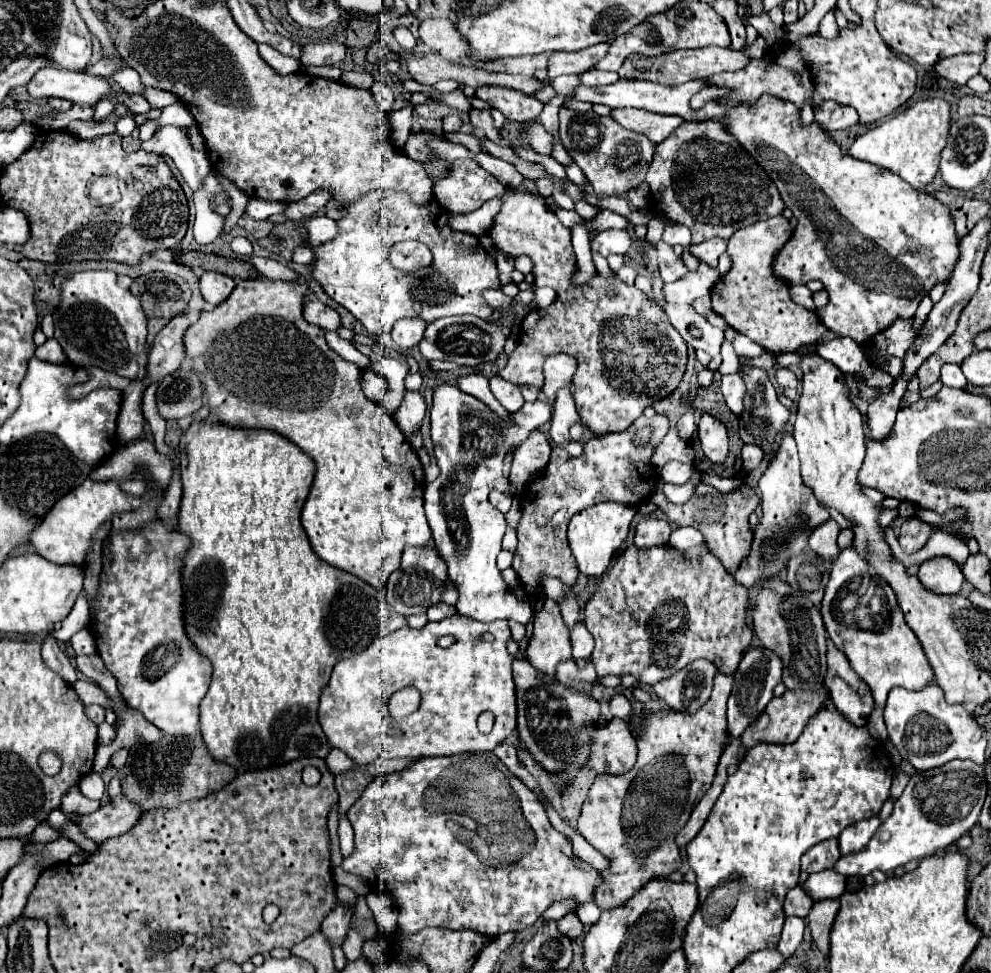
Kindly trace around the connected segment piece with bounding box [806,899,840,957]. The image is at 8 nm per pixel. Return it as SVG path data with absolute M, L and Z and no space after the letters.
M822 899L822 901L814 901L814 905L806 917L812 939L824 957L828 957L828 949L830 949L828 935L830 935L830 927L834 923L838 909L840 909L840 903L836 899L834 901Z

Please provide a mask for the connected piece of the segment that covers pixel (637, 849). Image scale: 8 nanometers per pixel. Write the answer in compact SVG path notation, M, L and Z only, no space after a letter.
M718 673L714 677L714 687L708 703L698 709L694 715L674 713L670 709L662 709L656 713L648 713L642 717L632 717L628 727L636 735L638 757L630 771L622 775L598 775L594 785L582 805L582 813L578 819L578 833L596 847L604 857L610 859L610 867L602 871L602 885L596 891L596 905L600 909L614 909L624 905L640 887L642 883L650 881L650 877L660 877L676 871L682 863L678 855L678 847L674 843L676 833L686 825L692 809L710 789L718 759L728 745L728 725L726 725L726 701L730 697L734 679L730 675Z

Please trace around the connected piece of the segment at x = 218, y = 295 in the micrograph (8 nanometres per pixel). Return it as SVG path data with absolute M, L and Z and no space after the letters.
M204 271L204 275L200 277L200 293L204 301L210 305L220 305L232 293L234 287L236 287L234 279L222 273Z

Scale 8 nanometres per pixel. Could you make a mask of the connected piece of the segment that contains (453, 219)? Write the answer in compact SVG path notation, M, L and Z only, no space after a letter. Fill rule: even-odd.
M494 199L494 201L486 201L478 211L472 211L466 215L448 213L448 225L454 231L464 231L464 233L480 237L490 229L492 219L498 213L498 209L500 209L500 201Z

